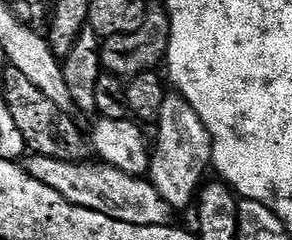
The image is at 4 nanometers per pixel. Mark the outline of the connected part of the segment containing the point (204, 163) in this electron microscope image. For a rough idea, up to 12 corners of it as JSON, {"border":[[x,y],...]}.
{"border":[[178,94],[157,117],[149,179],[172,210],[190,209],[211,139]]}

